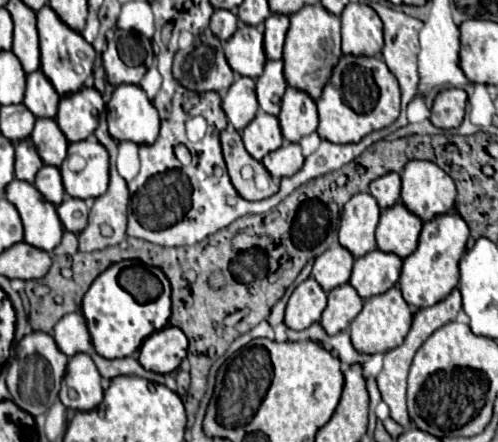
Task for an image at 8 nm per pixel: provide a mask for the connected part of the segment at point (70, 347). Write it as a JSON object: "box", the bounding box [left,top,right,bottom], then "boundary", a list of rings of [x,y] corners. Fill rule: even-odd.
{"box":[53,312,91,358],"boundary":[[[73,312],[73,314],[63,316],[53,328],[53,340],[67,358],[79,352],[87,352],[91,348],[91,336],[89,336],[83,314]]]}

